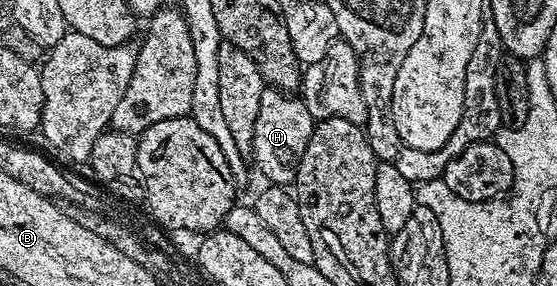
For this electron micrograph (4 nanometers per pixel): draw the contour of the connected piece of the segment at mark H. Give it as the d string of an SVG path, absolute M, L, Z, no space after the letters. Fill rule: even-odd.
M265 88L258 108L258 120L254 124L254 140L250 155L251 161L256 161L265 183L285 188L295 183L298 164L302 160L302 152L306 152L313 125L310 108L306 108L303 98L292 92Z

